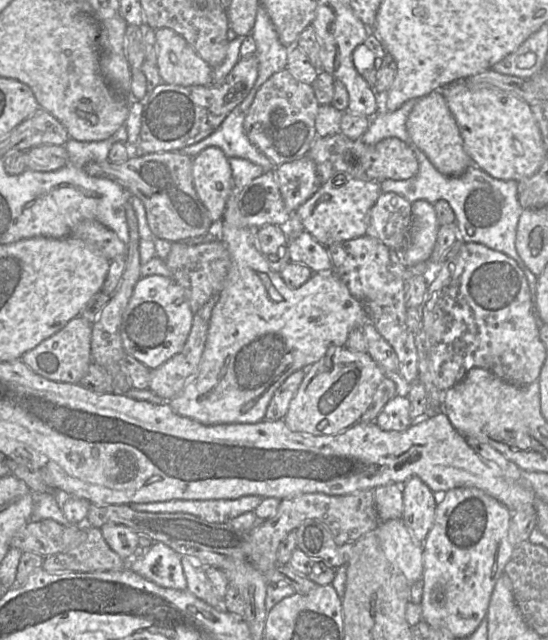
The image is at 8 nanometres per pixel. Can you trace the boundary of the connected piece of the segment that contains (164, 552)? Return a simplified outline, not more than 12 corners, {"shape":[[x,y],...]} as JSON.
{"shape":[[153,542],[127,567],[160,587],[187,590],[181,555]]}

